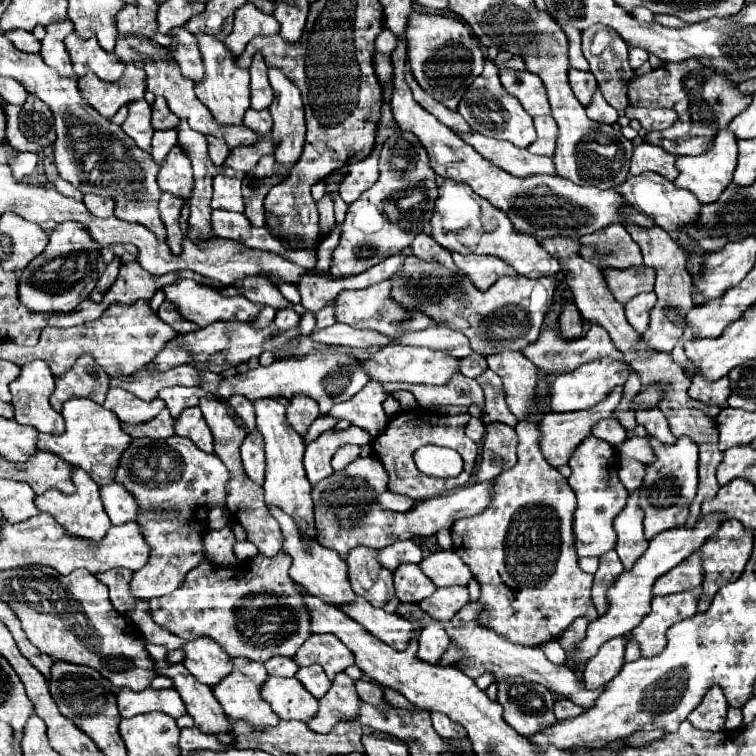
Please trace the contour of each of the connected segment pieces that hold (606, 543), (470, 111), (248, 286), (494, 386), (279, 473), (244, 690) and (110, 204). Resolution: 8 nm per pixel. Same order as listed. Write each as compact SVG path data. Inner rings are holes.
M588 437L584 439L576 451L572 453L572 459L568 461L572 475L568 477L568 483L572 491L576 493L578 505L574 511L574 547L578 557L600 557L602 553L614 549L616 545L616 533L614 533L614 519L624 509L628 501L628 491L618 479L618 455L616 455L616 469L614 469L614 451L612 445L608 445L602 439Z
M492 61L484 63L484 71L474 79L472 87L468 87L468 91L460 99L458 113L480 135L488 135L488 137L494 137L494 139L504 139L504 141L514 143L516 147L528 147L536 139L532 117L528 113L524 113L520 101L514 95L504 91L504 87L498 79L498 67Z
M254 275L252 279L242 279L240 283L234 283L234 285L228 285L228 287L222 287L218 289L222 295L244 295L246 299L250 299L252 303L258 303L258 305L270 305L274 309L282 309L282 307L288 307L290 303L282 297L282 293L278 291L278 287L268 281L268 279L262 279L260 275Z
M488 369L480 377L476 377L476 381L482 385L484 395L486 395L486 417L481 418L483 423L488 425L498 422L515 428L518 420L512 415L512 411L508 411L504 387L500 383L500 375L496 375L492 369Z
M262 397L252 401L256 409L256 429L266 441L266 479L264 479L264 491L266 501L280 507L284 513L288 513L300 527L302 535L308 539L316 537L314 529L314 505L312 505L312 487L306 479L302 455L304 455L304 441L302 437L288 427L286 421L286 407L272 397Z
M236 657L232 659L232 673L224 677L224 681L220 681L216 687L212 687L214 697L218 699L218 703L222 705L224 713L230 717L238 717L238 719L246 719L252 727L264 727L264 725L278 725L280 717L270 709L270 705L266 701L262 701L260 697L260 685L266 681L268 673L266 667L258 661L250 661L250 659L242 659Z
M84 195L84 205L86 209L96 215L96 217L110 217L114 211L114 201L108 197L100 197L100 195Z

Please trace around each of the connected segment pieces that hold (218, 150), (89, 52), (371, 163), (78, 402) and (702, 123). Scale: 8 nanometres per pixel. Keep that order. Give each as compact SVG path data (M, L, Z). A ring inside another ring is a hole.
M208 137L208 153L210 153L210 159L216 167L222 167L224 161L228 159L230 155L230 149L228 145L224 143L224 139L218 139L218 137Z
M72 33L64 39L64 45L78 77L84 77L88 71L96 73L104 81L118 81L122 77L122 61L114 53L106 53L94 37L80 39Z
M376 143L372 153L364 161L354 163L350 173L340 183L340 197L346 203L352 203L354 199L358 199L360 193L364 193L366 189L370 189L376 183L376 179L380 177L378 163L380 163L380 147Z
M76 397L76 399L68 399L64 403L62 417L66 421L66 431L60 433L60 435L40 433L38 441L36 441L38 451L50 451L56 457L64 459L66 463L70 463L72 467L82 467L84 471L88 471L92 475L92 479L98 485L112 483L114 481L114 469L118 467L120 453L132 441L132 437L122 431L116 415L112 415L112 411L104 409L102 405L94 403L92 399Z
M686 59L680 63L664 63L646 75L634 75L628 81L628 101L632 107L668 107L678 113L678 119L670 129L646 135L648 143L678 157L704 153L716 131L724 129L738 113L742 113L752 97L742 95L724 75L710 71L710 67L700 65L696 59Z

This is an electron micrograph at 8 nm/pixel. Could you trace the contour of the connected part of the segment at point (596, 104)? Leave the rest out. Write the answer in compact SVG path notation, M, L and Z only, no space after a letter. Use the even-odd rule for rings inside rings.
M599 88L593 94L591 104L586 107L586 114L593 121L602 121L608 125L616 123L616 119L618 119L618 111L612 109L612 105L604 99Z

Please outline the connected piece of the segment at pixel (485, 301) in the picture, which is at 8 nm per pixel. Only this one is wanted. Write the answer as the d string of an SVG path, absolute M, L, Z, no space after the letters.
M410 255L404 269L392 277L392 297L396 301L400 301L406 309L418 309L436 321L462 331L476 353L488 355L506 349L520 351L538 337L544 315L552 305L556 283L552 277L528 279L524 275L516 275L500 277L488 291L478 291L468 279L464 279L460 287L466 291L466 301L456 299L452 273L446 267L420 261L414 255Z

